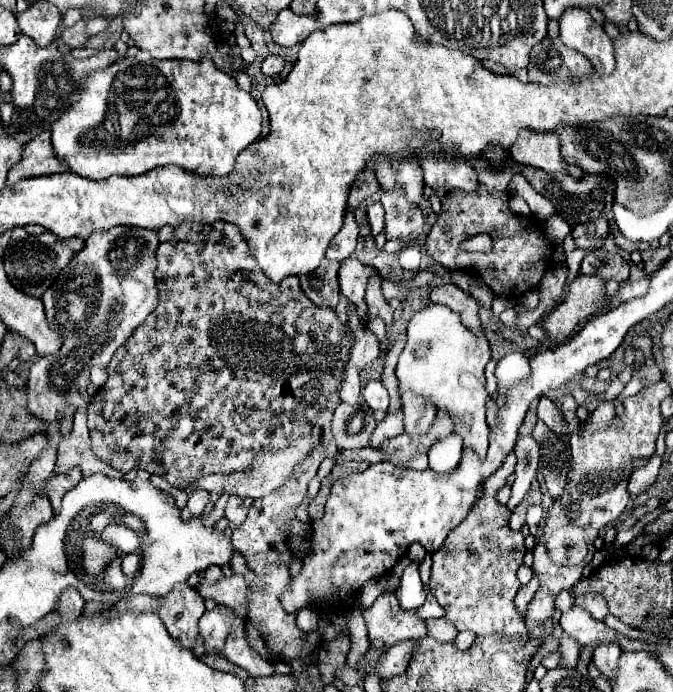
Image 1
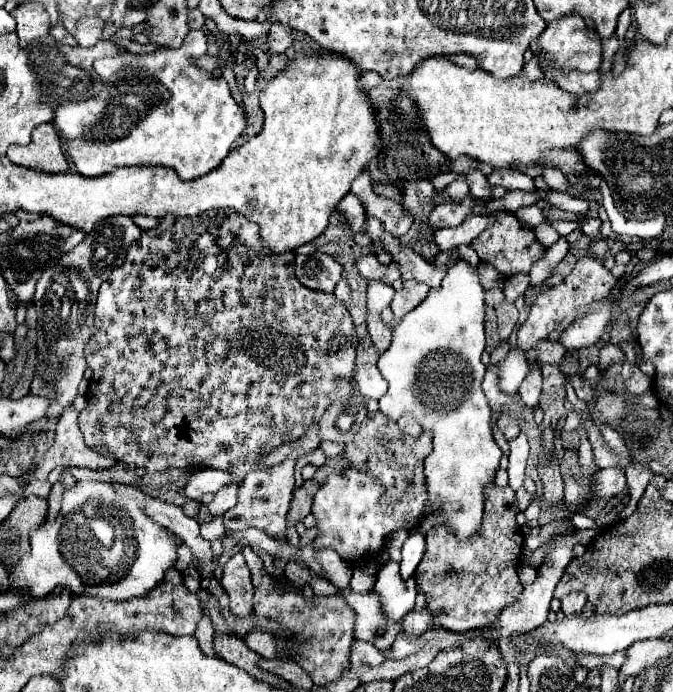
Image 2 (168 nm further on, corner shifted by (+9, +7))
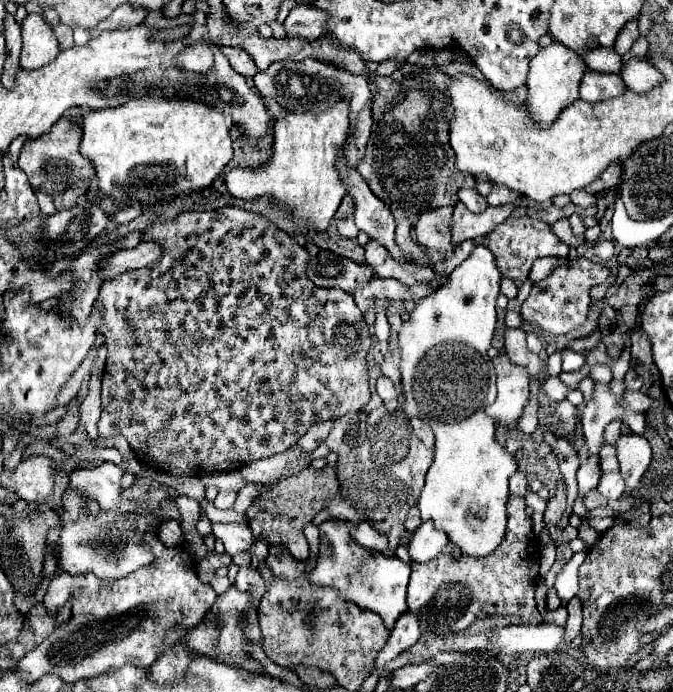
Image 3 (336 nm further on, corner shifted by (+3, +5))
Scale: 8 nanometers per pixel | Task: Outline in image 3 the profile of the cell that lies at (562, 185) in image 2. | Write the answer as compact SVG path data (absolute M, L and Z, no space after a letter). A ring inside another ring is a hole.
M581 189L581 191L573 191L573 193L571 193L571 203L575 203L577 207L583 207L583 209L587 209L587 207L595 207L595 205L597 205L597 195L587 193L585 189Z

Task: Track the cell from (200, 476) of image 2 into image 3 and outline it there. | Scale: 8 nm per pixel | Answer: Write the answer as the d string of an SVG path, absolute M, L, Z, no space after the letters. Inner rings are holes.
M293 447L293 449L287 449L273 457L265 457L265 459L245 465L241 469L241 475L249 483L269 483L273 479L285 477L287 473L297 475L301 469L309 467L309 463L311 463L309 453L301 451L299 447Z

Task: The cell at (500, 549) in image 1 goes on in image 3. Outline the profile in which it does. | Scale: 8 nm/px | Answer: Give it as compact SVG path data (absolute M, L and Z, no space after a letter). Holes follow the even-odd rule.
M509 497L507 501L507 533L501 545L487 557L469 557L461 555L455 559L451 553L441 553L427 563L411 563L411 579L407 587L407 605L413 615L417 615L429 631L435 633L457 633L467 629L475 619L491 615L509 615L517 617L521 623L539 625L543 621L535 605L535 583L539 579L539 557L541 545L537 535L531 529L531 517L525 513L525 499Z

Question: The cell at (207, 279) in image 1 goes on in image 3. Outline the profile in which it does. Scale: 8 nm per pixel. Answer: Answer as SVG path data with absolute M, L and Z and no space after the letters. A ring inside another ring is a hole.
M219 207L211 211L187 211L177 215L173 221L153 225L145 231L143 241L157 241L165 247L165 255L151 263L149 267L137 271L125 271L111 281L105 281L99 293L99 307L103 311L103 323L99 333L105 335L105 347L109 349L105 375L103 375L103 393L105 403L99 419L99 437L107 439L121 433L137 459L161 473L195 475L195 473L215 473L215 471L235 471L239 465L271 457L293 447L315 423L343 417L351 411L359 411L369 401L369 383L367 383L367 361L365 355L371 347L367 323L357 309L351 293L341 289L323 289L315 287L305 273L307 249L293 243L293 239L281 231L275 223L245 211L239 207Z

